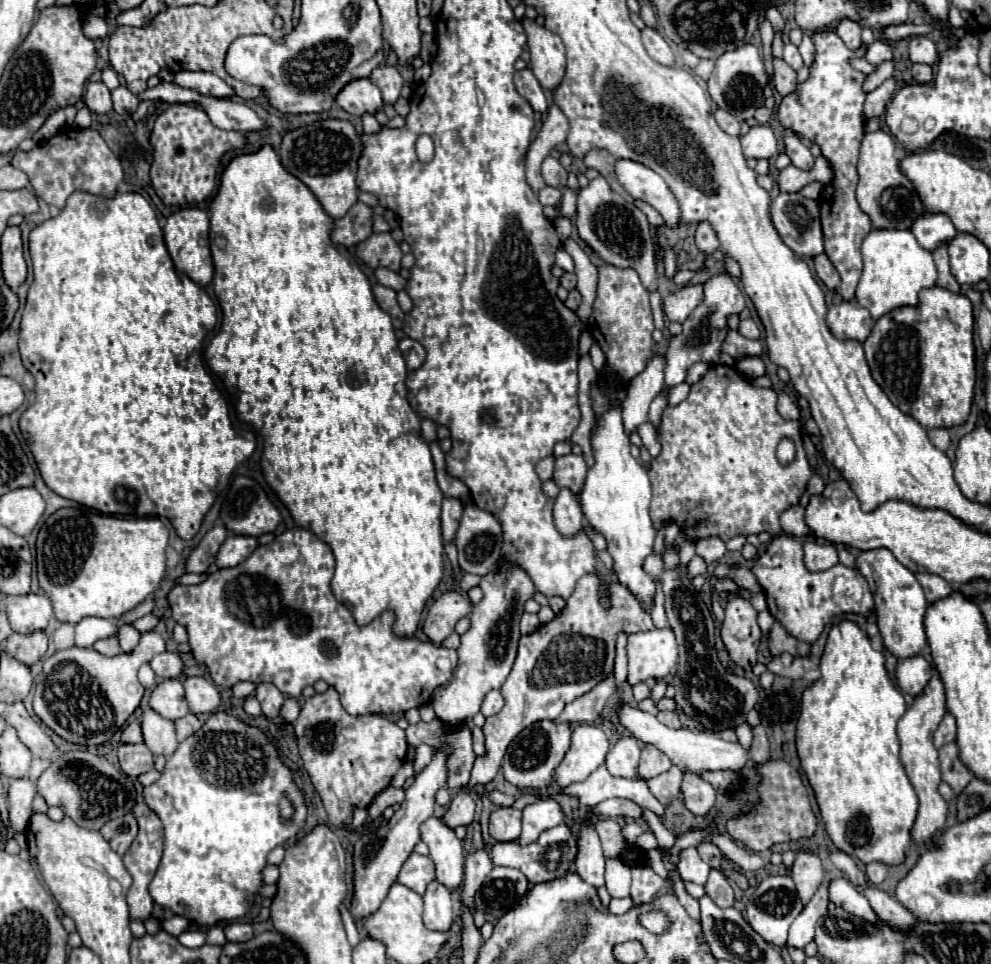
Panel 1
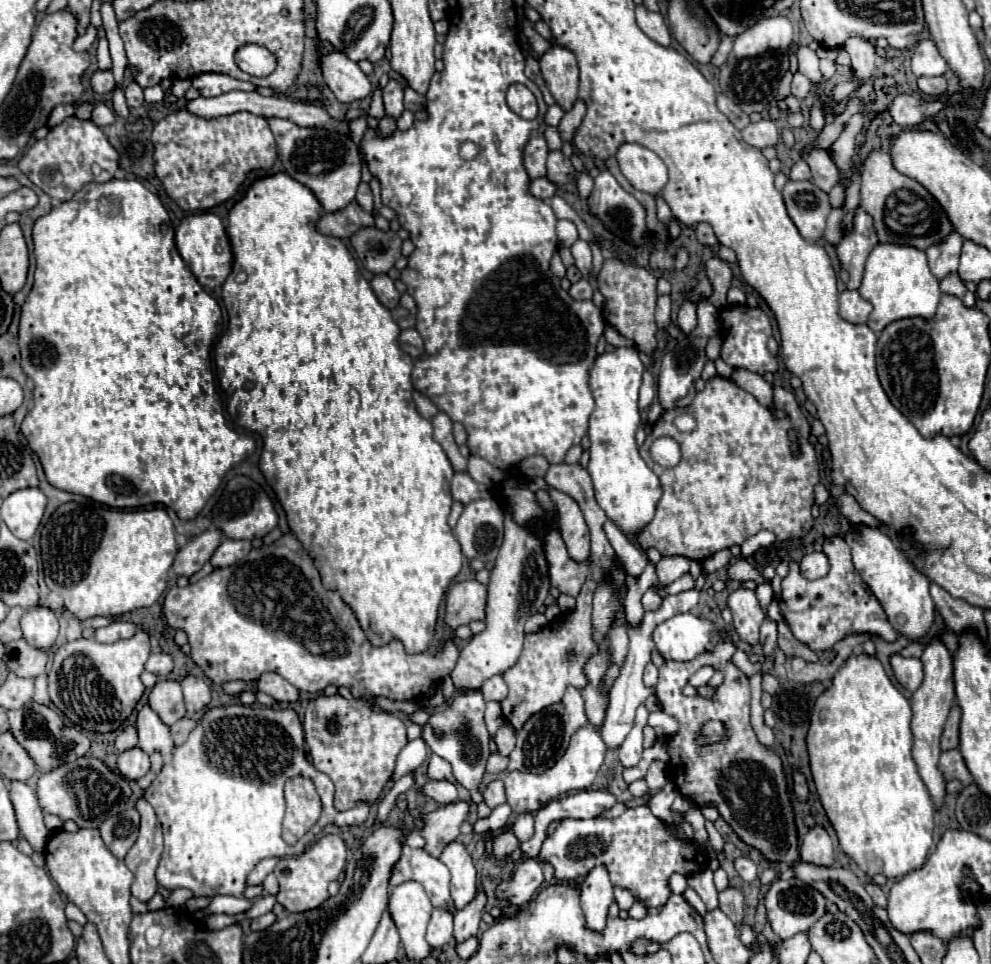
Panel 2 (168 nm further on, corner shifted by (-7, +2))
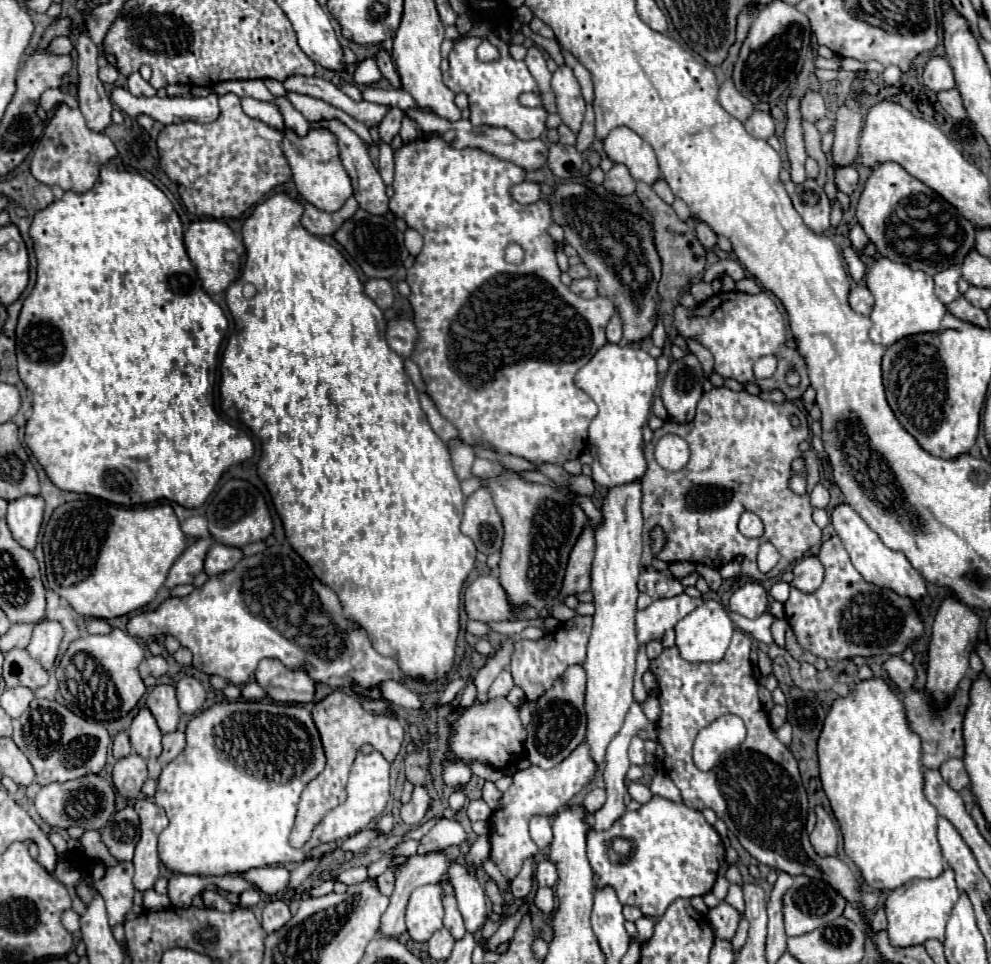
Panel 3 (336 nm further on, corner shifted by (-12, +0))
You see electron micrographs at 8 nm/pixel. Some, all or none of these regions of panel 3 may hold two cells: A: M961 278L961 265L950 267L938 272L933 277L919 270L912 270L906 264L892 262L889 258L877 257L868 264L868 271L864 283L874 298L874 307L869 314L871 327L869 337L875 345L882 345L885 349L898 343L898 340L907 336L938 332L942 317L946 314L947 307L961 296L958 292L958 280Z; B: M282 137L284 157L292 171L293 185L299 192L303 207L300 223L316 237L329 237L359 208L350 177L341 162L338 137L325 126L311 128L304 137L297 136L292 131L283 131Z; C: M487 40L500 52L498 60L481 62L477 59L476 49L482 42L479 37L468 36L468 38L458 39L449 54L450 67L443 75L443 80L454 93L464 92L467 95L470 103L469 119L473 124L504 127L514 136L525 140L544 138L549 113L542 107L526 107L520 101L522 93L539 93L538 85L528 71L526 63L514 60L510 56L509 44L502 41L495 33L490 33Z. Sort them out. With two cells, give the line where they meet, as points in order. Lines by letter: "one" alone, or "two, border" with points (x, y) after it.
A: two, border (933, 277), (935, 295), (947, 306)
B: two, border (353, 195), (335, 211), (330, 212), (320, 210), (302, 198), (300, 199)
C: one

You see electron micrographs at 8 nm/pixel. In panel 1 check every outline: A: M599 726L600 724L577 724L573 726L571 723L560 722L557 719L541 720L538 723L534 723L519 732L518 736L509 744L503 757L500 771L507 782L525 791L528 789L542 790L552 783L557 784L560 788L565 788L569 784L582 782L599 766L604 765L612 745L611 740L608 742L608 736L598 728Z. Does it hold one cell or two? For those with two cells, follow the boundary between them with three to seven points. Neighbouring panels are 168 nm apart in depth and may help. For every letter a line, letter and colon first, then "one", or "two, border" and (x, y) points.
A: two, border (574, 726), (571, 731), (568, 749), (553, 769), (554, 782)

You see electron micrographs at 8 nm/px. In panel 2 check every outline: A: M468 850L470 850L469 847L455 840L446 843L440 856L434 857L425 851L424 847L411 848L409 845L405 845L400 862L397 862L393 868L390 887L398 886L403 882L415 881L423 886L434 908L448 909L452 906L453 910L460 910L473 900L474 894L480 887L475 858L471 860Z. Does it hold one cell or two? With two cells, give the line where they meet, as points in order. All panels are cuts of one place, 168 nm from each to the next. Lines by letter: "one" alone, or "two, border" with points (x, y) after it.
A: two, border (438, 856), (438, 859), (449, 872), (449, 895), (452, 905)

